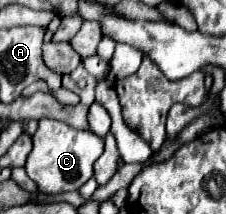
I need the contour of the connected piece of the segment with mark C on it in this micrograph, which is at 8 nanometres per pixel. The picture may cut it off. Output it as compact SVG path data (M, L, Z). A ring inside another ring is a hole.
M41 118L39 128L33 134L33 150L25 162L27 176L45 194L79 190L93 176L93 164L103 154L103 144L103 138L91 130L77 130L61 120Z

